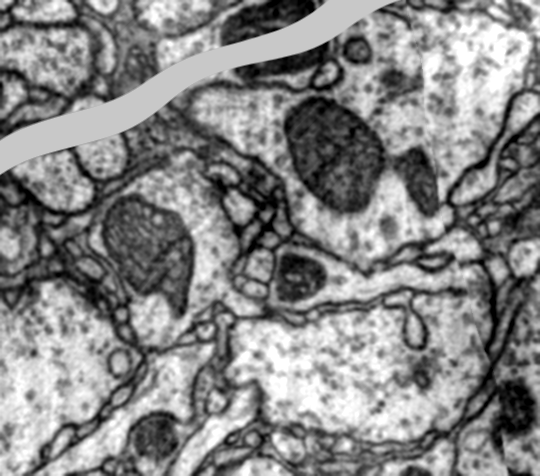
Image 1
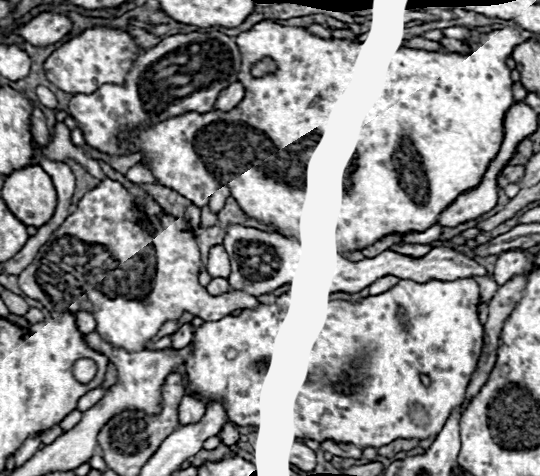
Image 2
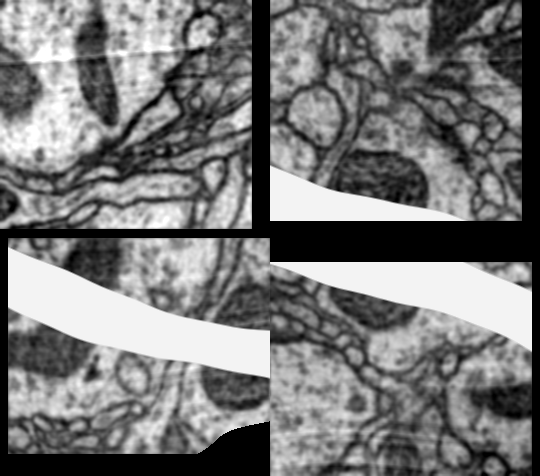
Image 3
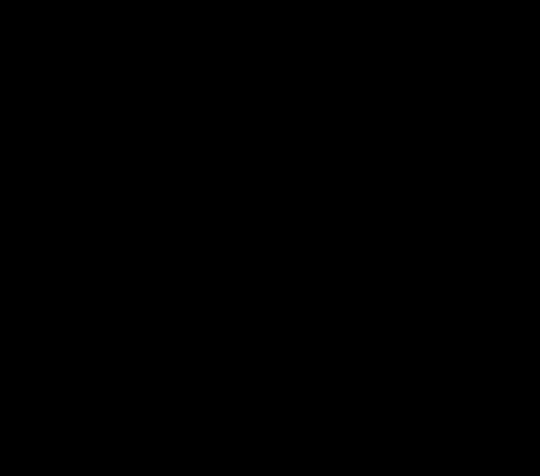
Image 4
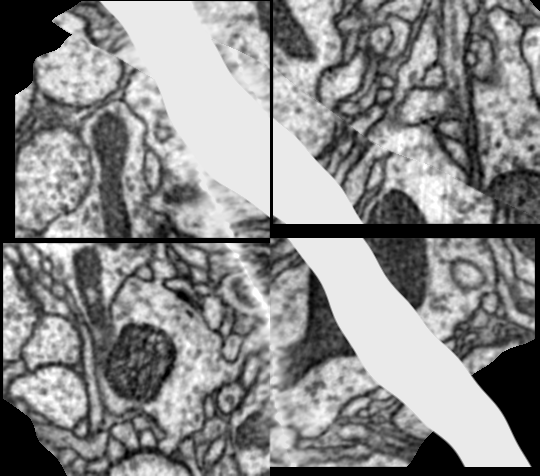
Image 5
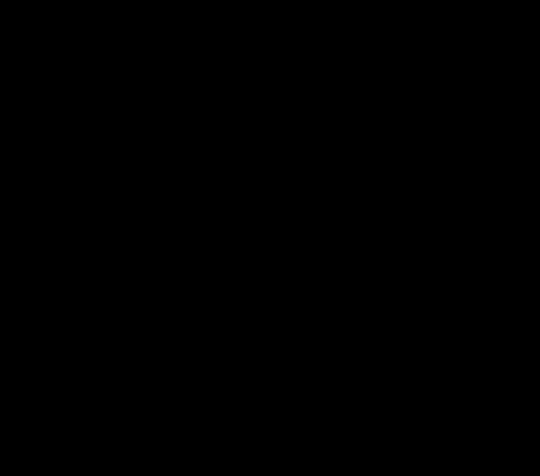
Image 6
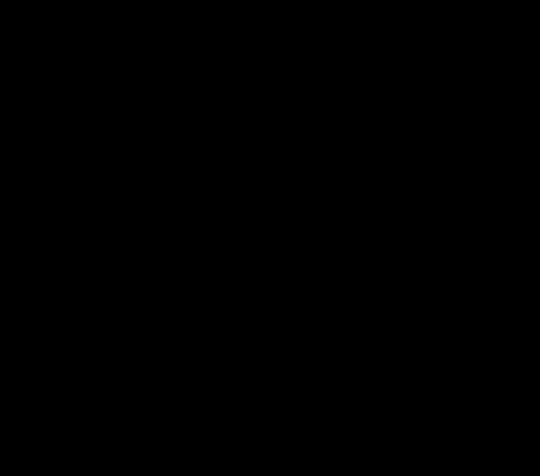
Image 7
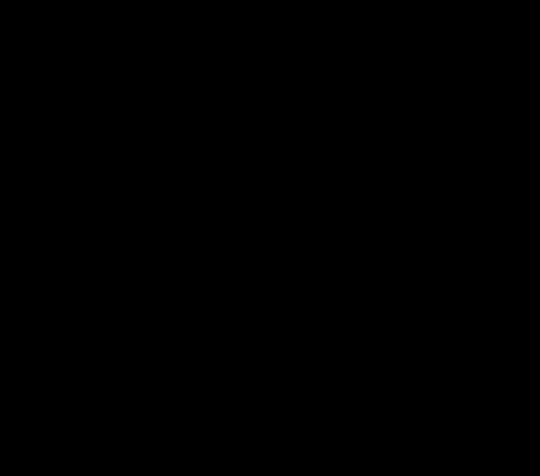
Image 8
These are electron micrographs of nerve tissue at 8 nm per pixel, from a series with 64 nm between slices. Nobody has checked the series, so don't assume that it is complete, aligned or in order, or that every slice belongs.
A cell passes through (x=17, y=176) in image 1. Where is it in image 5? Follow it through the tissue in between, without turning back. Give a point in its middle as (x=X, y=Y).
(x=59, y=392)

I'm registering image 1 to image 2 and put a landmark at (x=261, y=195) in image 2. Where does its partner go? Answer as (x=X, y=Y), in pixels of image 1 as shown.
(x=313, y=203)

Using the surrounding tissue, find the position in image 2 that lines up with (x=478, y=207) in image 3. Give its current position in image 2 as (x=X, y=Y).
(x=206, y=277)

